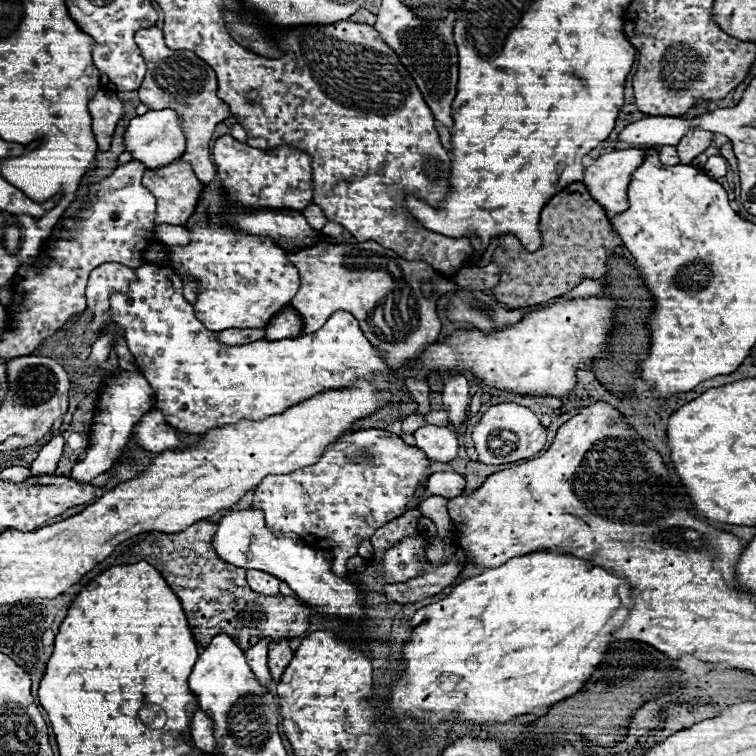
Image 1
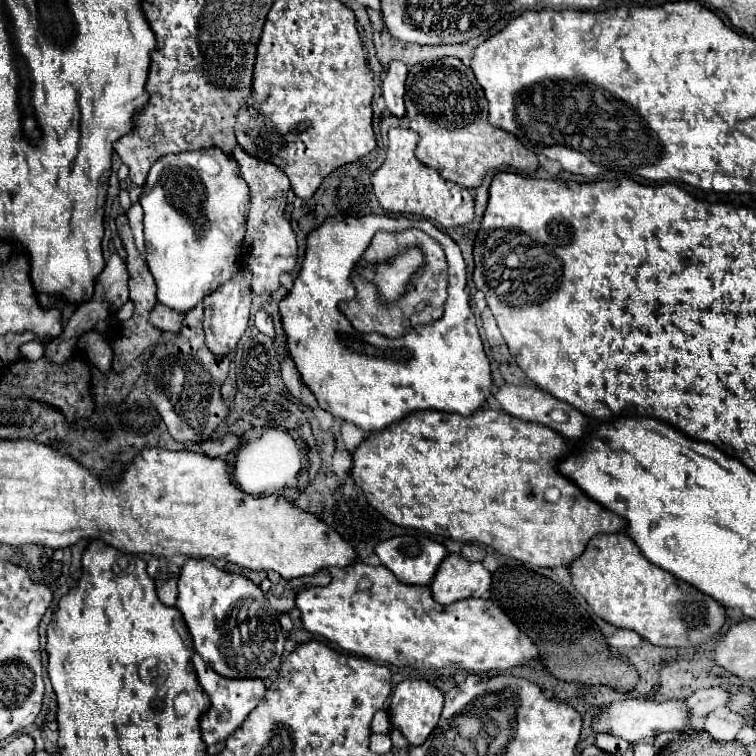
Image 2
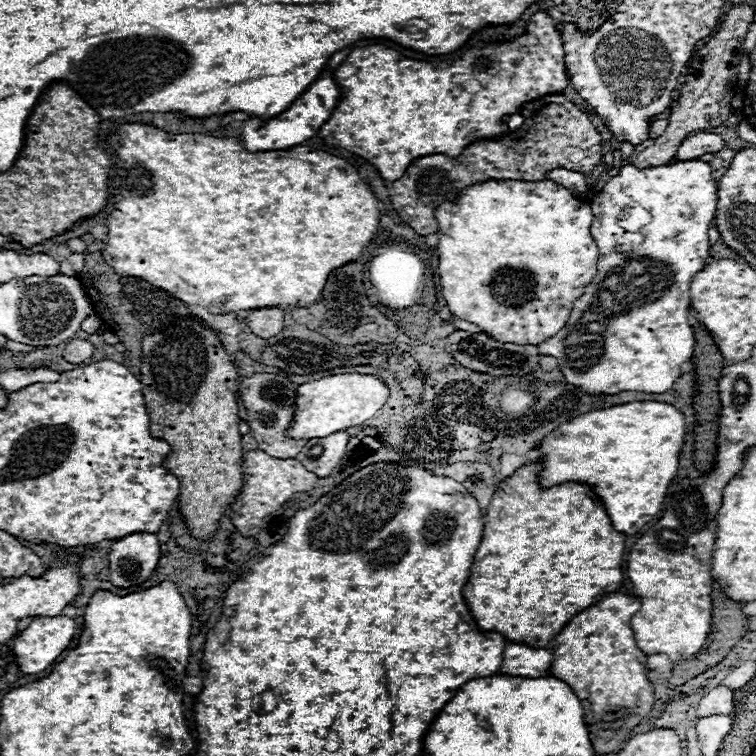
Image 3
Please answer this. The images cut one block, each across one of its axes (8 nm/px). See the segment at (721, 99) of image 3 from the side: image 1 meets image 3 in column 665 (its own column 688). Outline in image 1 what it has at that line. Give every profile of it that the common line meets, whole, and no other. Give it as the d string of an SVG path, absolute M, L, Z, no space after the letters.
M692 130L692 132L688 132L680 140L680 144L676 146L680 164L690 164L700 152L704 152L710 146L712 140L714 140L712 132L706 132L706 130Z

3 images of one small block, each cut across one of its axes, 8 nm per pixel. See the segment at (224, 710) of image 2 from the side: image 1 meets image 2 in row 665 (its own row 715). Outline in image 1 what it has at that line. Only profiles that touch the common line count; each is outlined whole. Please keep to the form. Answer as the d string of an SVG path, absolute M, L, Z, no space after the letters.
M198 710L192 718L192 726L190 726L190 734L192 734L192 744L202 750L202 752L212 752L214 750L214 732L212 732L212 720Z

